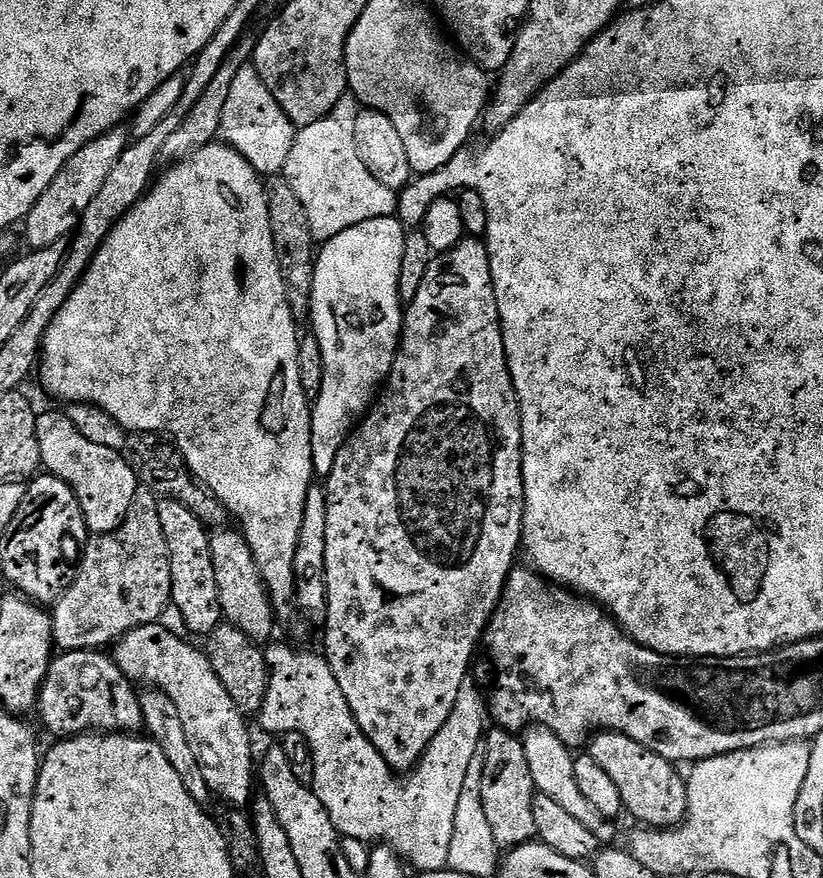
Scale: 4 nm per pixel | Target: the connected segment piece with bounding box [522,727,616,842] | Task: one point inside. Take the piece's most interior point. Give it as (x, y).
(551, 763)

